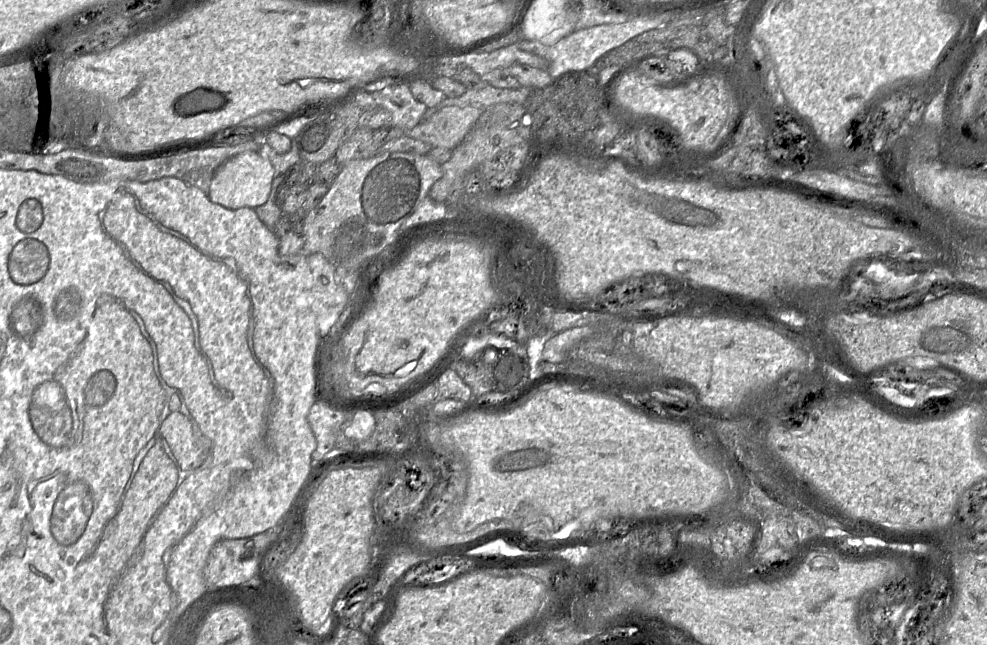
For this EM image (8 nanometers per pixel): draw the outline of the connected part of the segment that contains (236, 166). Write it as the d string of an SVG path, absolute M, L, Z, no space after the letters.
M245 151L226 160L215 170L208 197L213 203L227 209L256 208L268 200L273 176L274 168L268 160L257 151Z

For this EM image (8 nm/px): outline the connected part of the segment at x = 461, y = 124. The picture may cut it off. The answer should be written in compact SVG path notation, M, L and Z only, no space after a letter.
M472 106L446 107L428 121L421 121L408 135L432 147L453 150L464 140L481 114L481 109Z

